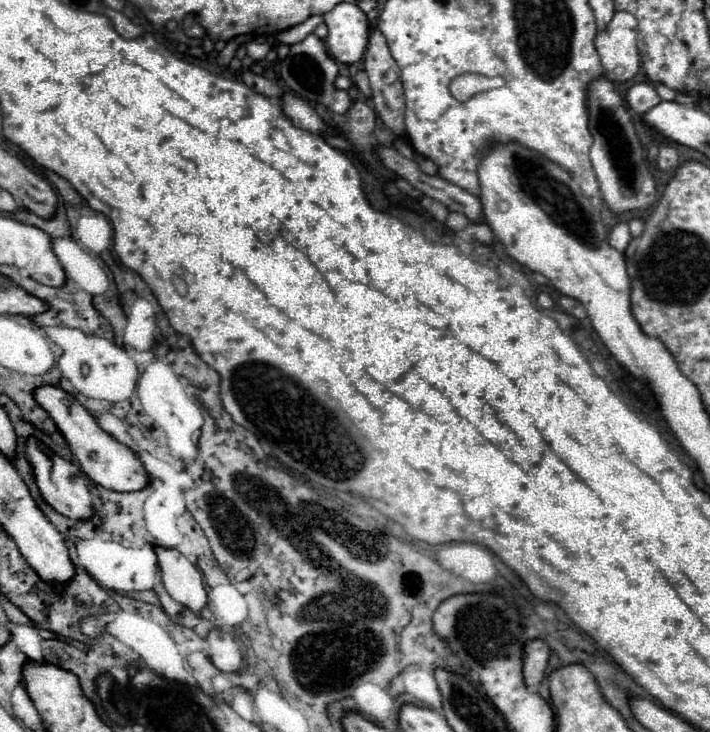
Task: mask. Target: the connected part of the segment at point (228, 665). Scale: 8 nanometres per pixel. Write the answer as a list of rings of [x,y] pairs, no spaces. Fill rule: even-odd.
[[[212,629],[208,633],[206,641],[210,645],[210,659],[220,671],[234,673],[240,669],[242,653],[240,653],[240,647],[236,645],[236,641],[228,633],[224,633],[220,629]]]

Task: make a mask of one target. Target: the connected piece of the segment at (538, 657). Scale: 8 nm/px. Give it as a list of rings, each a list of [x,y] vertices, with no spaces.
[[[542,639],[528,641],[524,647],[524,681],[528,687],[540,685],[548,667],[550,647]]]

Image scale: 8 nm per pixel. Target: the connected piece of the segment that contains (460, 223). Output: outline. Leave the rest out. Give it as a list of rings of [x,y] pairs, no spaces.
[[[452,211],[452,213],[448,215],[448,219],[446,219],[446,225],[448,225],[452,231],[462,231],[468,223],[470,223],[470,219],[468,219],[466,215],[462,215],[462,213],[456,213],[456,211]]]

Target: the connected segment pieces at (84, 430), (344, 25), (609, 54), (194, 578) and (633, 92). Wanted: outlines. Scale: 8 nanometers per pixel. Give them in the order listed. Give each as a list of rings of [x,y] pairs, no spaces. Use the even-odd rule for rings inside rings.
[[[44,385],[40,389],[36,389],[36,401],[50,413],[50,417],[56,421],[60,433],[64,435],[64,439],[68,441],[74,457],[80,461],[82,471],[90,477],[92,483],[104,487],[104,489],[112,489],[112,491],[140,491],[150,483],[150,477],[142,465],[142,461],[136,457],[136,453],[116,441],[112,435],[108,435],[106,431],[100,429],[100,425],[96,423],[96,419],[66,391],[52,387],[52,385]]]
[[[338,3],[332,11],[324,15],[324,23],[328,25],[328,51],[340,63],[356,63],[362,59],[368,45],[368,17],[356,3]]]
[[[618,11],[604,31],[594,37],[596,51],[602,59],[606,79],[628,81],[640,69],[640,55],[636,49],[638,21],[626,11]]]
[[[156,547],[156,555],[162,569],[162,581],[170,597],[200,615],[208,603],[208,595],[198,567],[174,549]]]
[[[636,83],[634,87],[630,87],[630,91],[626,93],[626,101],[628,105],[636,111],[636,113],[646,113],[648,109],[652,109],[654,105],[658,105],[662,99],[656,93],[656,89],[650,83]]]

